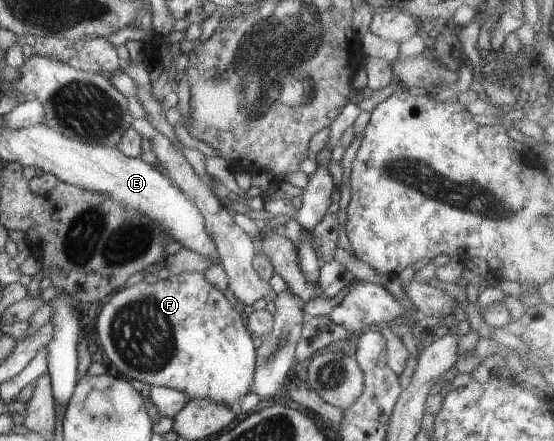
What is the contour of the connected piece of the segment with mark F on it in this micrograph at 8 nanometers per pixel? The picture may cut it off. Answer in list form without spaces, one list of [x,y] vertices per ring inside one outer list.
[[[194,272],[189,274],[180,274],[177,276],[170,275],[167,279],[158,280],[154,285],[148,284],[144,279],[130,287],[124,287],[116,290],[110,301],[104,304],[100,309],[100,315],[96,317],[96,335],[99,335],[99,345],[106,352],[107,358],[110,359],[112,365],[116,365],[116,369],[127,378],[136,384],[148,384],[151,386],[164,386],[175,389],[179,392],[184,392],[190,399],[200,398],[210,400],[217,404],[222,404],[232,408],[232,411],[237,416],[242,413],[241,399],[248,393],[253,391],[255,384],[255,361],[257,356],[257,348],[253,335],[245,326],[245,315],[238,312],[224,296],[222,291],[216,285],[210,285],[203,276],[202,272]]]

